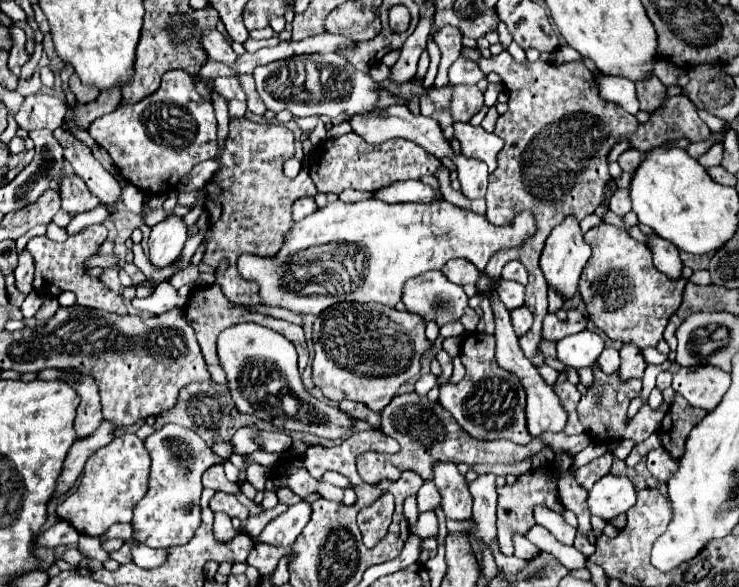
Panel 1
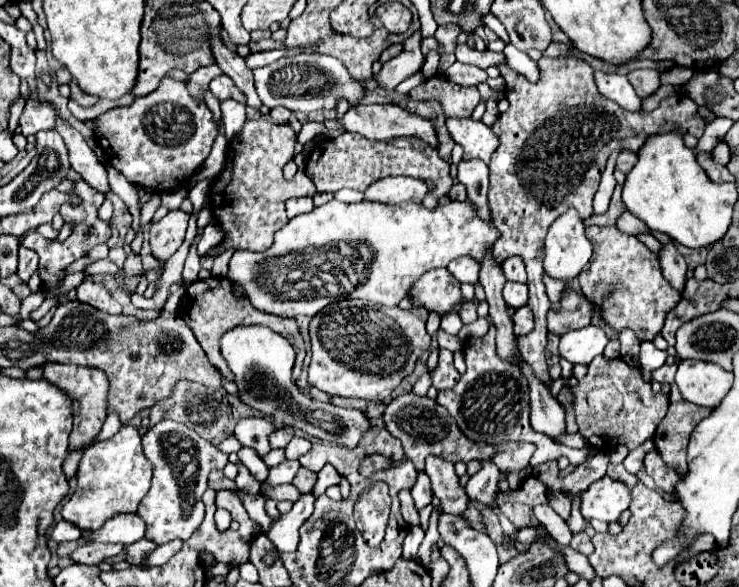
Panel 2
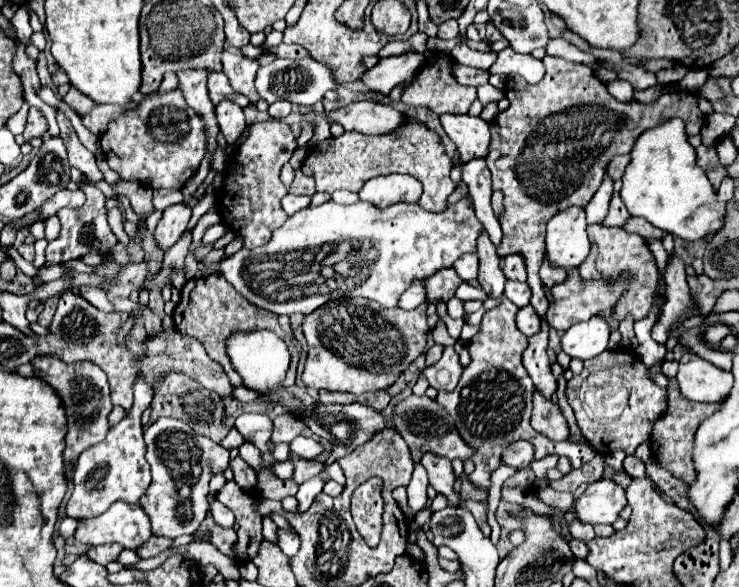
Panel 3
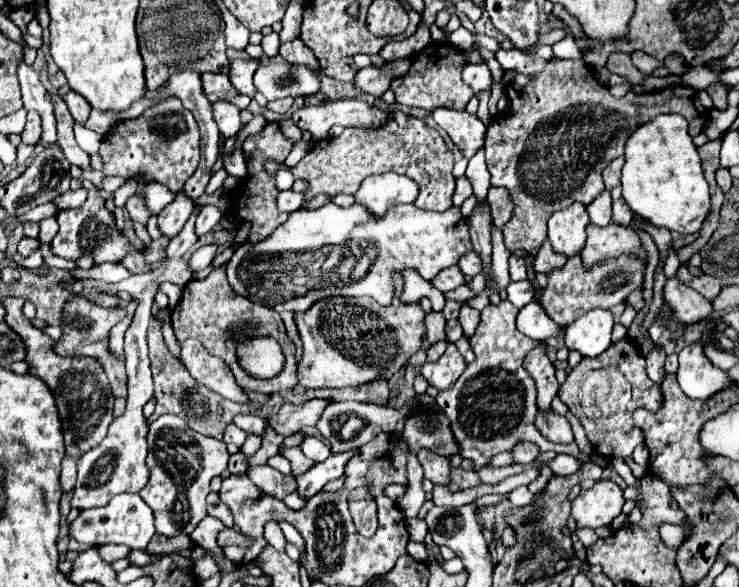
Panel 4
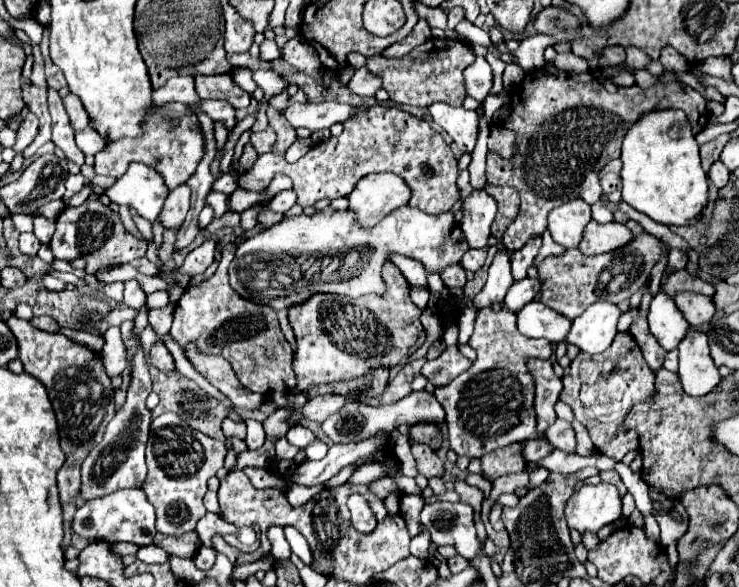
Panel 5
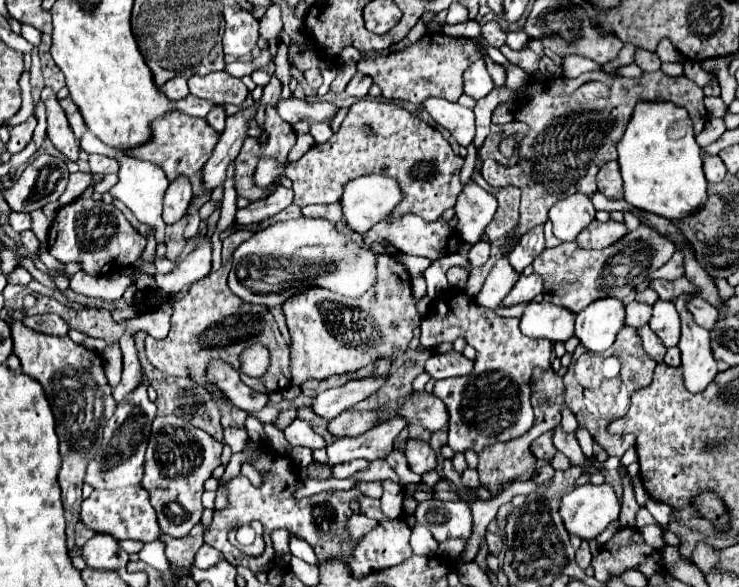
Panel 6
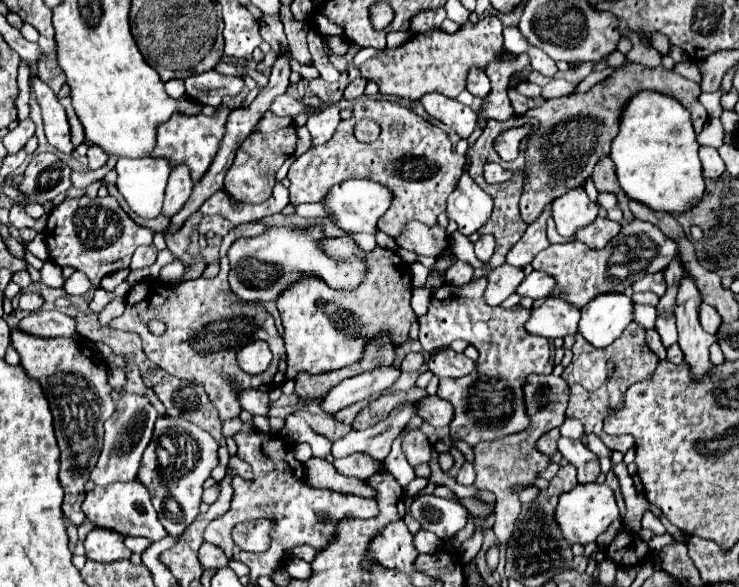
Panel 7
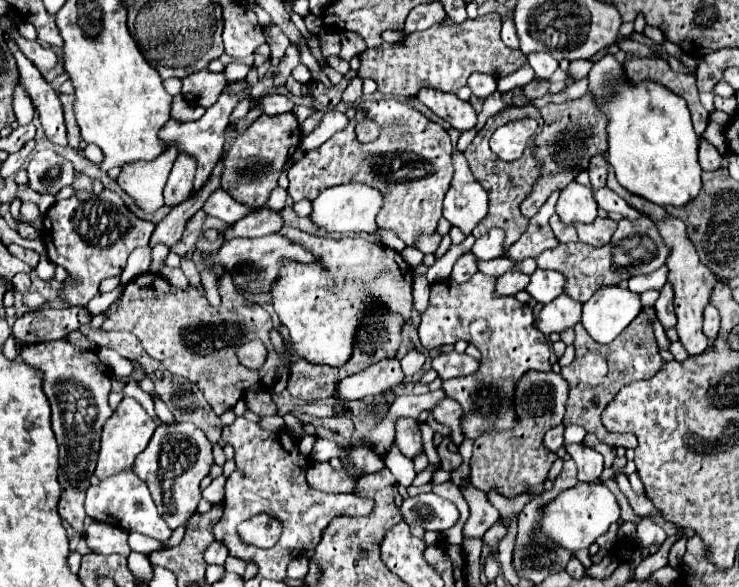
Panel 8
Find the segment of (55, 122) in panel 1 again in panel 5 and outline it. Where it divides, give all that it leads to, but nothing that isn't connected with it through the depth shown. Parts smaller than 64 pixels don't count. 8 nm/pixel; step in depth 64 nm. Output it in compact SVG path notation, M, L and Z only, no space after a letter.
M28 114L26 120L24 120L24 124L22 124L20 130L18 130L18 140L16 140L16 144L14 144L14 150L20 152L20 150L24 150L26 146L30 146L32 140L36 138L36 132L38 132L38 118L36 118L34 114Z

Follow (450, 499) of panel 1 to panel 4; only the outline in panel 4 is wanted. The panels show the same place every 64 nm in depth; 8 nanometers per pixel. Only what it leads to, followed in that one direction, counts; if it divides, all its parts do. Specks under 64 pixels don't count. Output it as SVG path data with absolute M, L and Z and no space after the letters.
M420 450L418 460L420 460L422 468L424 468L426 478L432 484L440 484L440 486L450 484L450 460L448 458L444 458L440 454L434 454L430 450Z

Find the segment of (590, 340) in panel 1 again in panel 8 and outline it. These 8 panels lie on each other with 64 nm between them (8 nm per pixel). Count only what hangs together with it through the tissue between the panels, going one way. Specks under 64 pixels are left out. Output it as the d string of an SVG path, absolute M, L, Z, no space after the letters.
M600 288L582 306L582 326L598 344L610 344L642 310L640 296L628 288Z

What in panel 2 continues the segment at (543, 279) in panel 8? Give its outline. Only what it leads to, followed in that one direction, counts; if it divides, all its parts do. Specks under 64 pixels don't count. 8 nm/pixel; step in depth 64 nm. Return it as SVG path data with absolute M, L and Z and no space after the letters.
M506 282L502 294L504 294L506 304L512 308L520 308L528 302L528 286L520 282Z

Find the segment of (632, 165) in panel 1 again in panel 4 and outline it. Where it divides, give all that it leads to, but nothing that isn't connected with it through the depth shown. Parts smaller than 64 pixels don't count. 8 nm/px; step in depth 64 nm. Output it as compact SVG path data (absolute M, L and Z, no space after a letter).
M624 156L612 160L612 164L608 164L608 168L604 168L602 176L604 176L606 190L612 190L614 186L620 186L620 172L622 172L622 166L624 166Z

